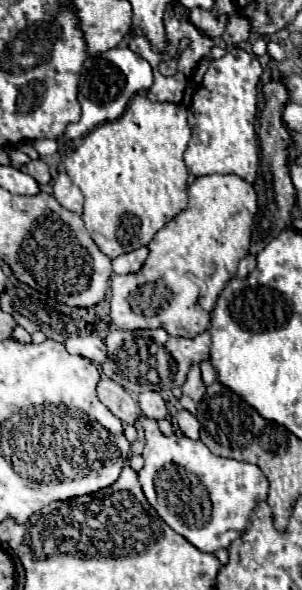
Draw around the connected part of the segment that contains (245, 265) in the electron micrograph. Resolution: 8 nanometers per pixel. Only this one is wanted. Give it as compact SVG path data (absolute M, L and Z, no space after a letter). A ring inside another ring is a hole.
M248 254L248 256L244 256L242 260L240 260L240 268L238 268L238 278L246 278L252 270L256 268L256 256L252 256L252 254Z

